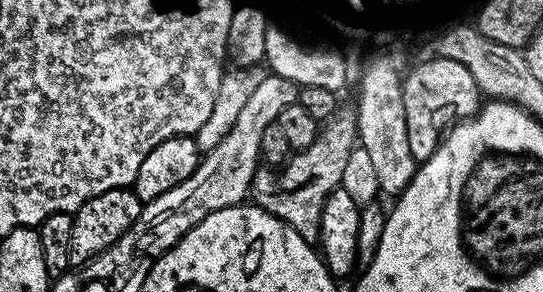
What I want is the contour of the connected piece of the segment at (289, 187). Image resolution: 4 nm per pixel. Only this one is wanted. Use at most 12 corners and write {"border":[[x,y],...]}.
{"border":[[356,118],[326,122],[278,171],[260,167],[260,209],[318,242],[323,208],[356,148]]}

